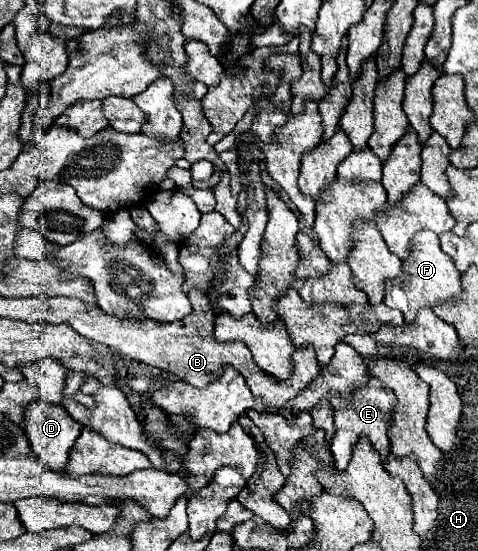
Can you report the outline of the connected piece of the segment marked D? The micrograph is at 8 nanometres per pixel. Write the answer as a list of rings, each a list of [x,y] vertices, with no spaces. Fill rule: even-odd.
[[[34,401],[28,411],[26,411],[26,419],[24,419],[24,431],[26,437],[30,439],[32,449],[36,451],[36,455],[54,471],[54,473],[64,473],[66,463],[68,463],[68,455],[70,449],[74,447],[82,427],[80,423],[76,423],[66,411],[64,407],[52,407],[44,401]]]

